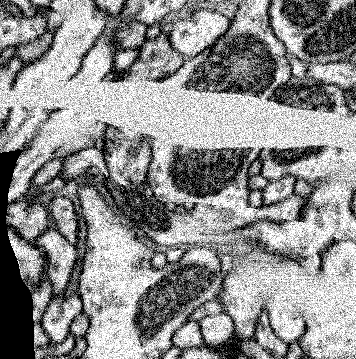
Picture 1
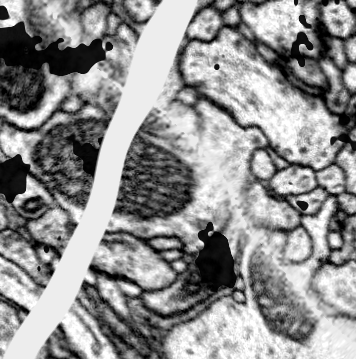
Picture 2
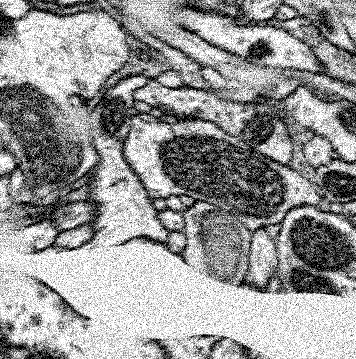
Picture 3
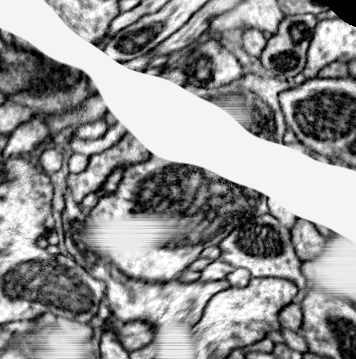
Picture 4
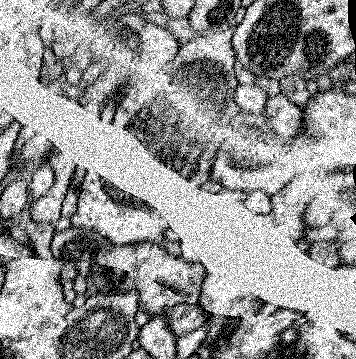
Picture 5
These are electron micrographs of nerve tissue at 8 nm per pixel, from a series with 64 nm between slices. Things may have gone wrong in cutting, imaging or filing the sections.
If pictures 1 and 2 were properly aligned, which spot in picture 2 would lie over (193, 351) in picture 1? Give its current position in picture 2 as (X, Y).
(312, 278)

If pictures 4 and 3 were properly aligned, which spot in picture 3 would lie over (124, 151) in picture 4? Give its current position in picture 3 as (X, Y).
(219, 106)

